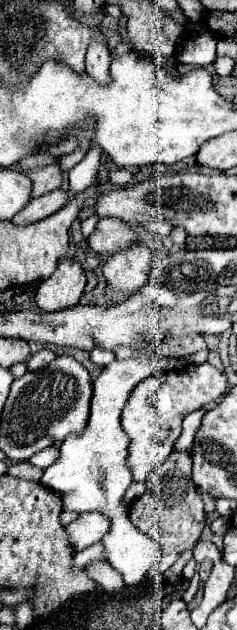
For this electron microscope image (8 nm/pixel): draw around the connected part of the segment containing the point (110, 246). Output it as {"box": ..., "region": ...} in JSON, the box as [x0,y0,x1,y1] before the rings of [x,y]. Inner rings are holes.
{"box":[89,217,137,253],"region":[[[105,217],[97,223],[95,231],[89,235],[89,247],[95,253],[115,253],[125,247],[131,247],[137,241],[135,231],[113,217]]]}

